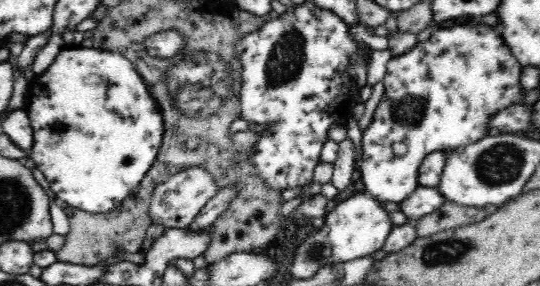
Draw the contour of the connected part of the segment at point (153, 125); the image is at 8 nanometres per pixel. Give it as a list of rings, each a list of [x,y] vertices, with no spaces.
[[[65,47],[53,60],[53,63],[40,75],[37,75],[27,85],[26,101],[29,105],[29,119],[32,125],[34,142],[29,150],[29,157],[34,161],[36,169],[39,169],[48,181],[50,189],[56,197],[66,201],[69,206],[79,208],[91,213],[105,213],[117,210],[117,208],[129,197],[135,187],[139,187],[141,180],[157,159],[157,151],[161,147],[164,136],[164,119],[157,102],[152,98],[148,85],[141,78],[135,66],[126,56],[118,51],[107,51],[93,47]]]

